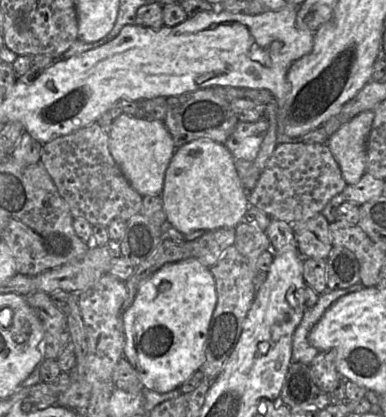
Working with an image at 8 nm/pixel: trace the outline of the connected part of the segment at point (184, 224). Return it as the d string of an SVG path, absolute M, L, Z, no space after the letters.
M198 139L176 148L166 169L161 193L166 220L183 235L195 230L212 231L220 228L235 228L244 221L249 208L248 192L238 176L234 157L224 146L210 139Z

